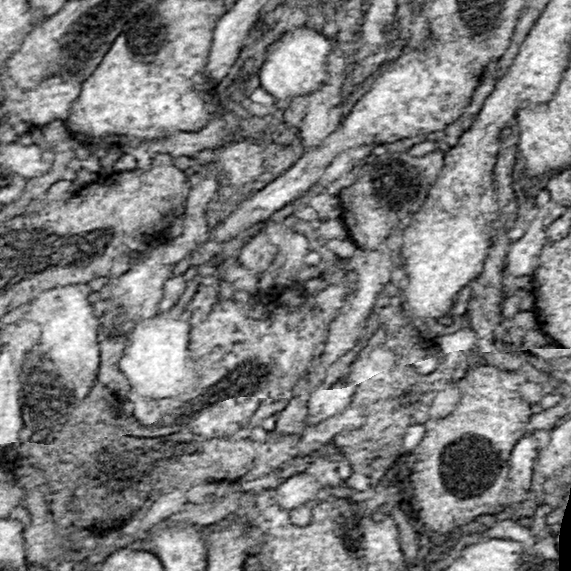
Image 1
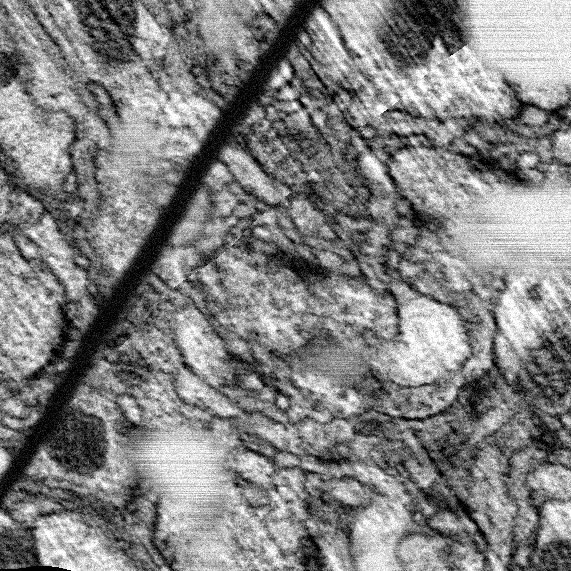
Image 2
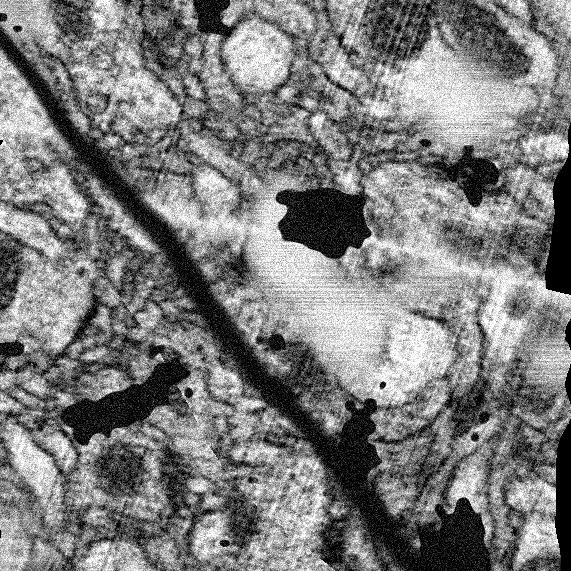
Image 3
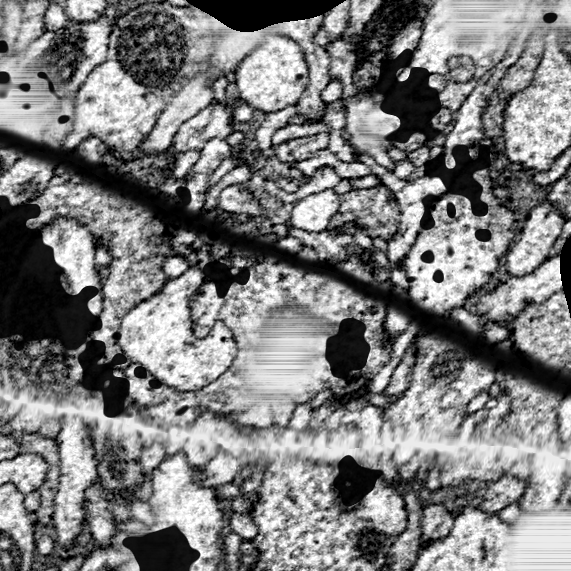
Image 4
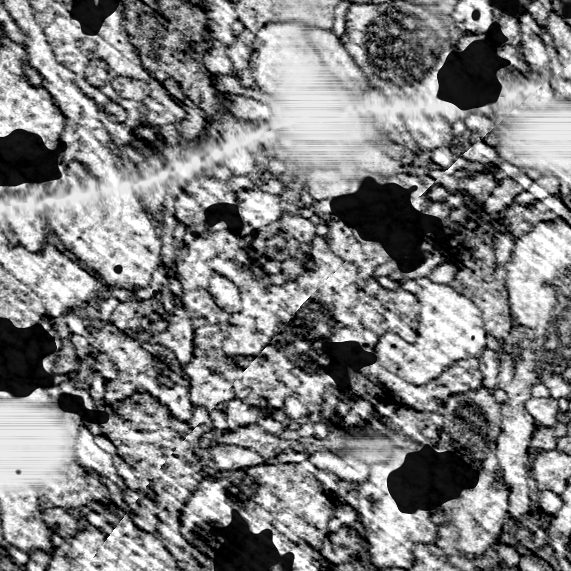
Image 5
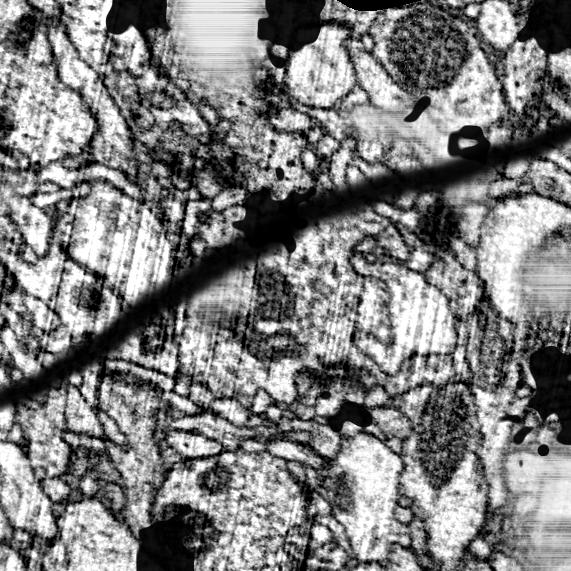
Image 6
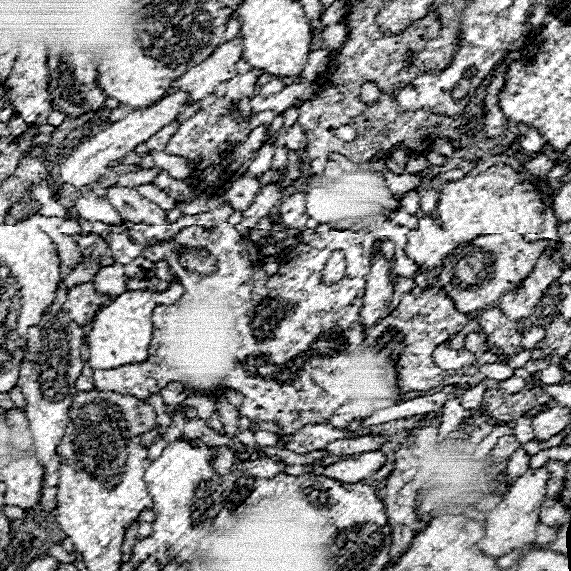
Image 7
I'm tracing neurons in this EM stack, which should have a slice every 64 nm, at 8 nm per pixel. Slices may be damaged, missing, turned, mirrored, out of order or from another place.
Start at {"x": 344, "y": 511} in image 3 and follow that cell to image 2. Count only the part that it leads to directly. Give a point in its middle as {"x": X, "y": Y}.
{"x": 314, "y": 521}

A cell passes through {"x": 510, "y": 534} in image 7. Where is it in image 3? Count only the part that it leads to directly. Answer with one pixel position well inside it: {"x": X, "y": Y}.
{"x": 38, "y": 469}

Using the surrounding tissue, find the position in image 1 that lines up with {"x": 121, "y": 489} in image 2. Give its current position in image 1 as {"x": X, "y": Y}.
{"x": 430, "y": 512}

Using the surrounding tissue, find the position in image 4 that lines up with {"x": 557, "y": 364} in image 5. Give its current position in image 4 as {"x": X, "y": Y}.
{"x": 47, "y": 371}

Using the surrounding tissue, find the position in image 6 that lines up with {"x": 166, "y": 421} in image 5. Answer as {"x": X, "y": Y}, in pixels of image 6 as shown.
{"x": 158, "y": 382}

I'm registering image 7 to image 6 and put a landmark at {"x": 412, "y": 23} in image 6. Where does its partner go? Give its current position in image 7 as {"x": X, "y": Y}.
{"x": 185, "y": 7}

